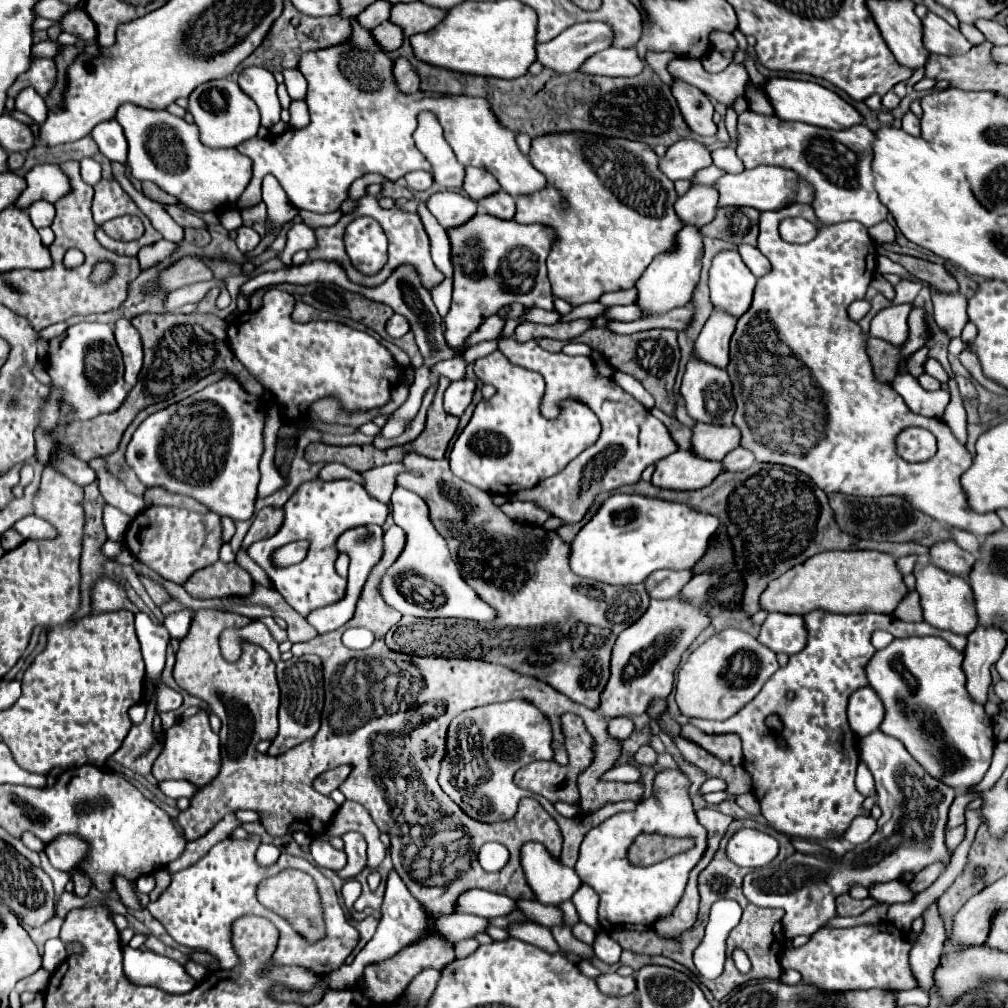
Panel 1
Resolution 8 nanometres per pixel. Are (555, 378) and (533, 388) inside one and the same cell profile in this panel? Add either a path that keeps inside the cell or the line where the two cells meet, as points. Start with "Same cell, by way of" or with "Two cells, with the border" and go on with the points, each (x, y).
Two cells, with the border (518, 366), (528, 370), (535, 370), (543, 376), (545, 392), (540, 404), (542, 415)

